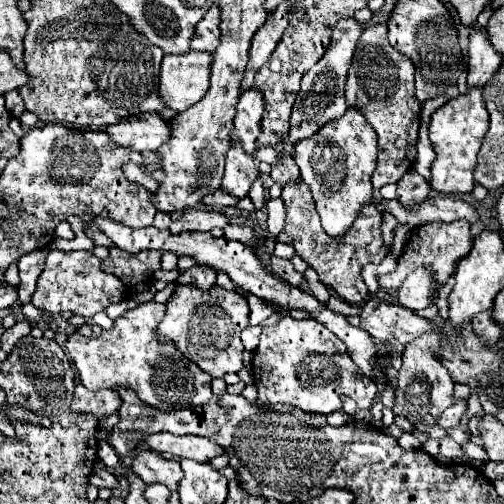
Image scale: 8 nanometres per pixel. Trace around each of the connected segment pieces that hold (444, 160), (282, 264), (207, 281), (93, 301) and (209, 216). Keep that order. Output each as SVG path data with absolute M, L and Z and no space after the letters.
M469 88L463 96L457 96L437 108L431 116L429 126L429 138L433 142L433 148L437 152L437 158L431 166L431 188L443 194L465 194L471 192L473 182L473 170L477 164L477 152L481 148L481 140L489 128L489 112L485 108L485 102L481 98L481 88Z
M271 256L269 262L271 262L271 272L273 272L275 276L279 276L281 280L285 280L285 282L289 282L289 284L293 284L293 286L301 286L301 284L303 284L303 274L297 272L289 260Z
M195 264L189 270L181 270L177 282L189 284L189 286L199 286L199 288L211 288L215 284L215 270Z
M51 250L45 262L45 268L41 276L37 278L37 290L33 294L33 306L41 310L49 310L53 314L57 312L73 312L81 316L93 316L95 312L101 312L109 304L119 304L127 296L127 288L117 276L103 272L101 260L93 256L87 250L77 252L63 252L63 250Z
M189 210L179 220L173 220L169 230L173 234L183 230L201 230L209 232L213 228L225 228L229 224L229 218L225 214L219 214L215 210Z

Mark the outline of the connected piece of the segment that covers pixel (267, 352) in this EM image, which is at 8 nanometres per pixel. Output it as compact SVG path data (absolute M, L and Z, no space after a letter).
M289 314L281 318L281 322L263 328L261 342L253 352L253 378L255 386L259 388L259 402L261 404L291 404L305 412L319 412L329 414L333 410L341 408L339 396L345 394L357 402L357 408L371 408L375 396L377 396L377 384L371 378L365 378L359 368L353 364L347 348L343 342L327 330L323 324L315 320L293 320Z

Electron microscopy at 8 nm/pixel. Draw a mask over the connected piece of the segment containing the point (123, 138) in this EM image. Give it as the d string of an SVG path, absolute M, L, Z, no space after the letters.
M145 112L139 116L129 116L119 124L105 128L117 146L145 152L157 150L165 140L169 140L169 122L159 116L159 112Z

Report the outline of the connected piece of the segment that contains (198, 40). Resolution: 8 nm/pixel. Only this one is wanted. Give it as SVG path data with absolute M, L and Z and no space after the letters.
M213 6L203 16L203 20L197 24L195 36L191 40L193 50L205 50L205 52L217 50L217 46L219 46L219 14L221 14L221 10L217 6Z

